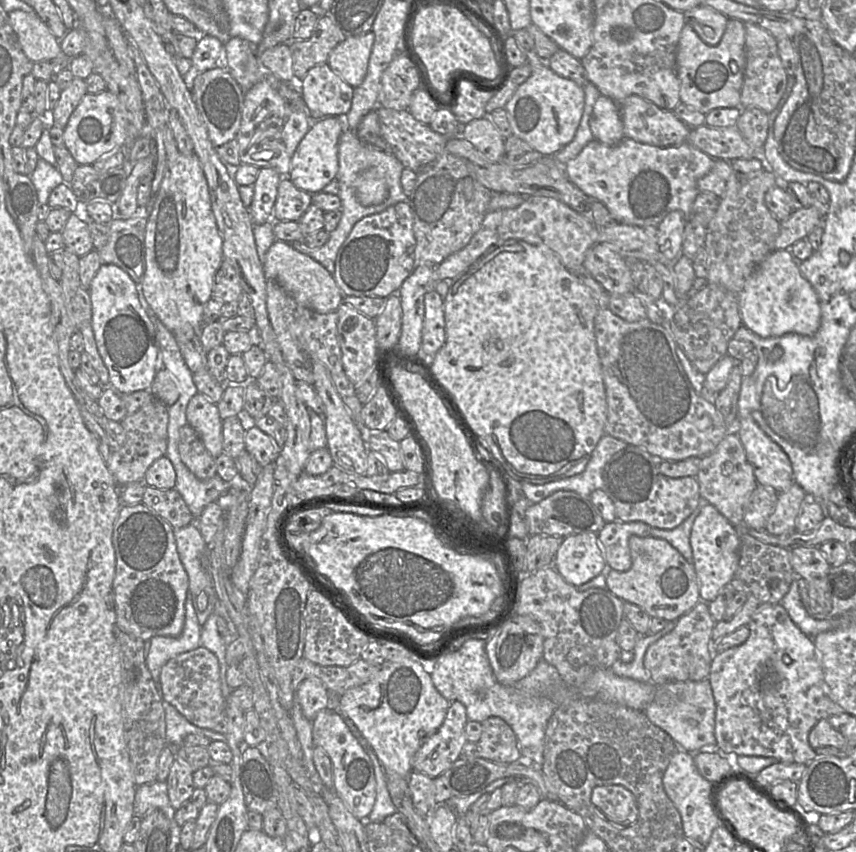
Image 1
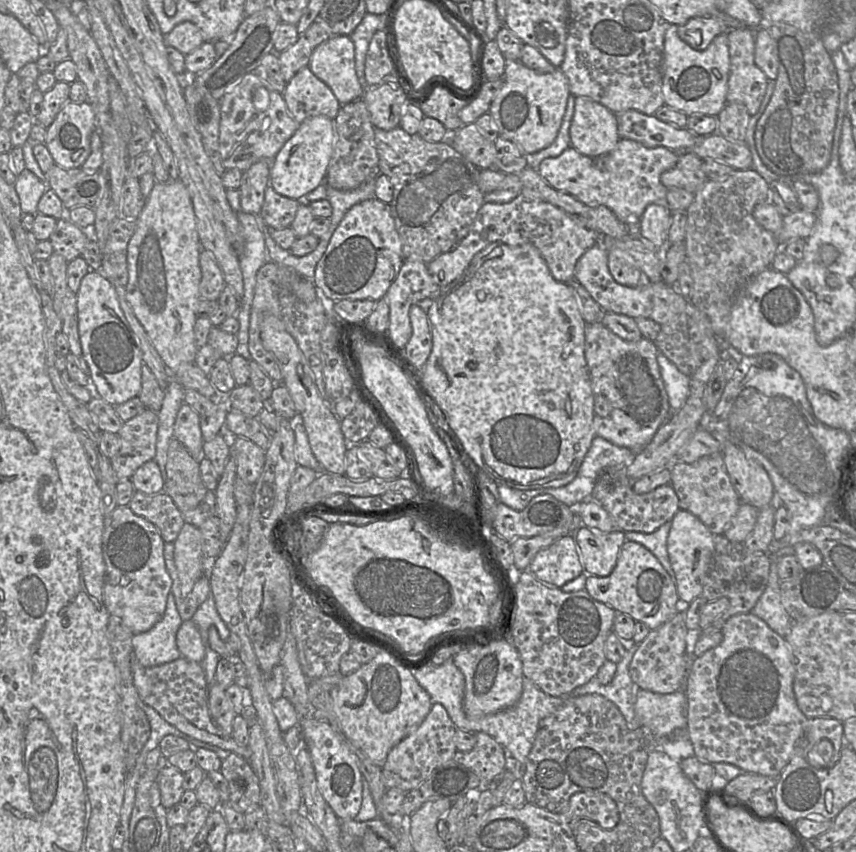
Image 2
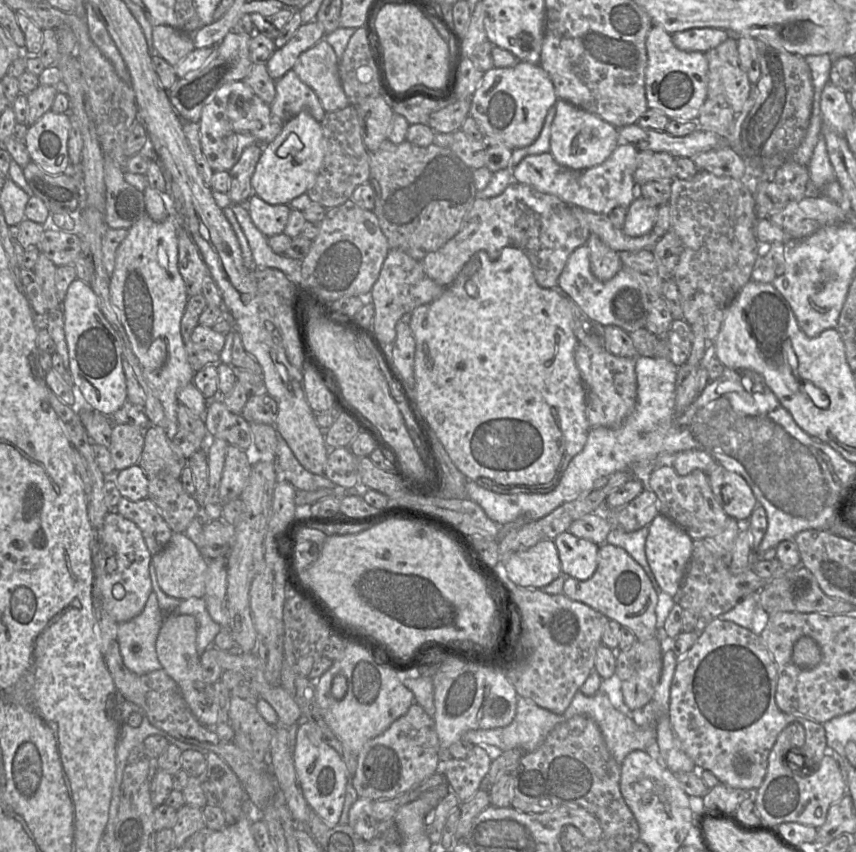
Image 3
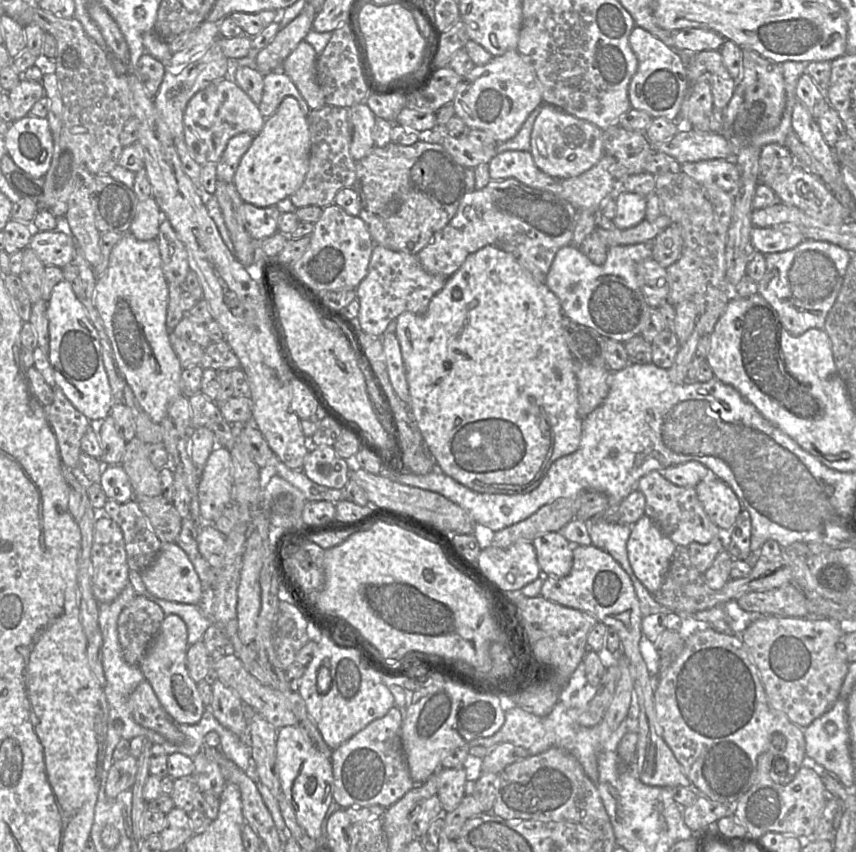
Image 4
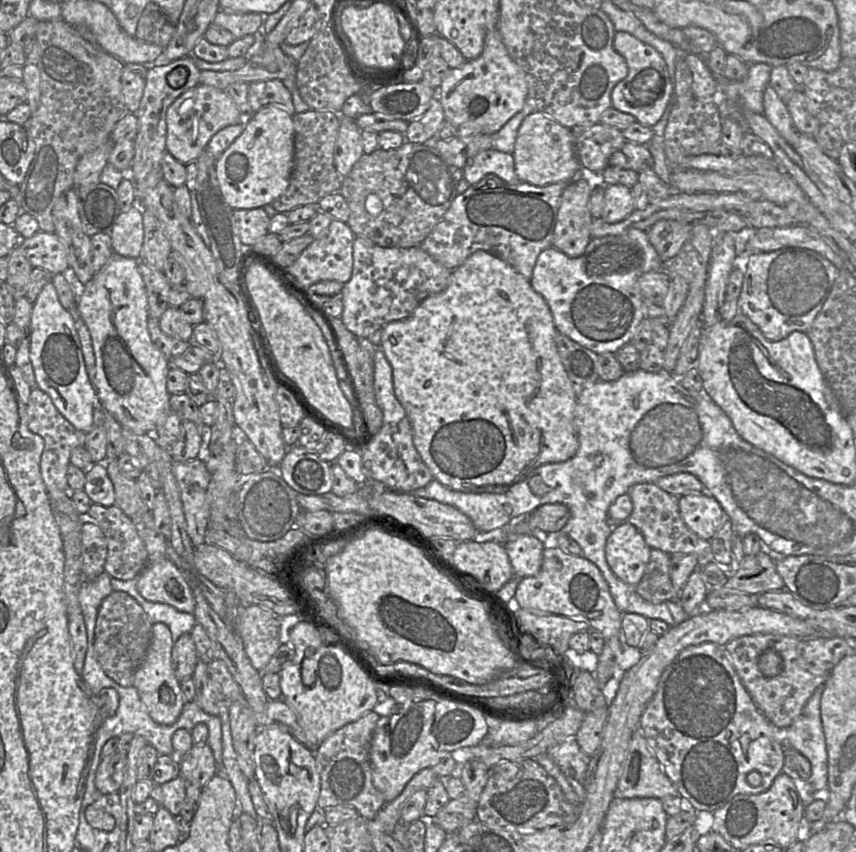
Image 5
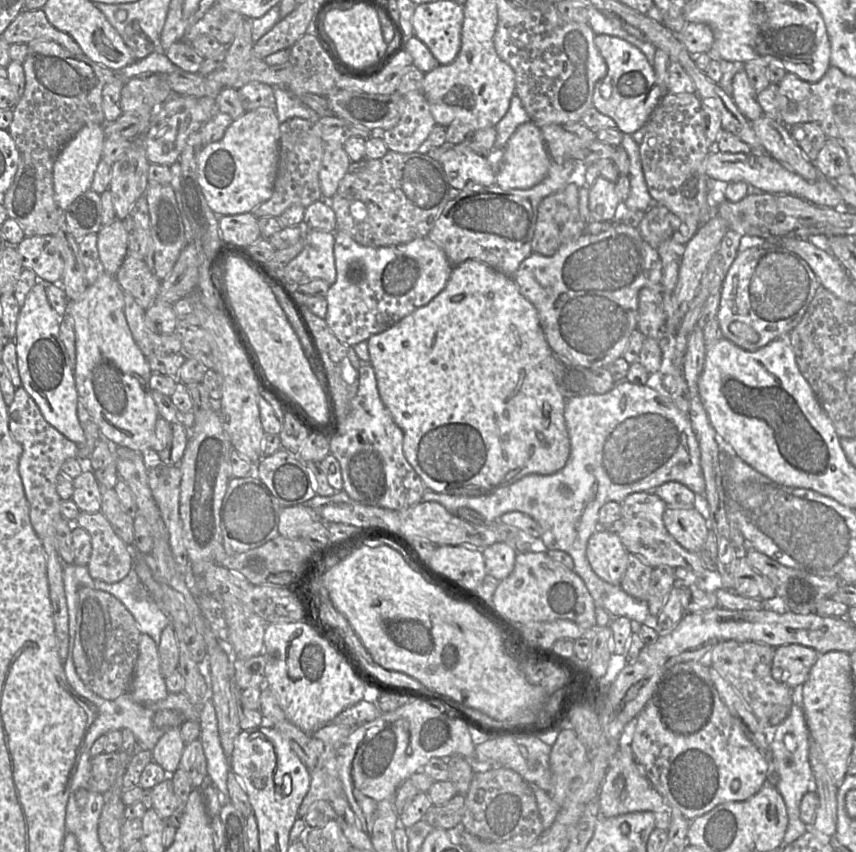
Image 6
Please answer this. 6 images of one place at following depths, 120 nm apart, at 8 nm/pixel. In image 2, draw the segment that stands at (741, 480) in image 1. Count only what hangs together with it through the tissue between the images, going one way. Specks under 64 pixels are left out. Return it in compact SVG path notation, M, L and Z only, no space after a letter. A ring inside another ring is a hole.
M722 453L712 454L689 464L675 461L669 468L670 485L678 497L680 510L695 515L714 535L722 535L742 503L731 483Z

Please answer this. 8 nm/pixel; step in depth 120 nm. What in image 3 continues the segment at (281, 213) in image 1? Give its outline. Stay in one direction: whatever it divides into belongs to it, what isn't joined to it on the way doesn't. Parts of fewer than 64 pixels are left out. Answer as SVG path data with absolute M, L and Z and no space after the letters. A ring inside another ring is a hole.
M253 195L245 204L255 226L266 236L281 234L292 210L289 204L271 205Z

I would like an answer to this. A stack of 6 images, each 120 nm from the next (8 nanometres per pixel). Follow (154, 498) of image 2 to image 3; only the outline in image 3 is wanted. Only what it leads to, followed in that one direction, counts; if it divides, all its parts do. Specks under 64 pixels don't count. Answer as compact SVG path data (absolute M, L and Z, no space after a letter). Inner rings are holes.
M121 497L115 510L138 526L152 556L163 550L172 537L171 528L149 498L131 501Z

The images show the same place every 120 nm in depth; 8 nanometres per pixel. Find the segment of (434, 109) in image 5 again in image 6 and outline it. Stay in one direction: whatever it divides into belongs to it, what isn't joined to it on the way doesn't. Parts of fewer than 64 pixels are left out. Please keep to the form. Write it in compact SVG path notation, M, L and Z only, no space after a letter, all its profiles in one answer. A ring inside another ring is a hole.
M423 92L401 93L399 113L396 126L389 130L373 130L371 137L381 137L388 151L402 154L416 152L436 125Z

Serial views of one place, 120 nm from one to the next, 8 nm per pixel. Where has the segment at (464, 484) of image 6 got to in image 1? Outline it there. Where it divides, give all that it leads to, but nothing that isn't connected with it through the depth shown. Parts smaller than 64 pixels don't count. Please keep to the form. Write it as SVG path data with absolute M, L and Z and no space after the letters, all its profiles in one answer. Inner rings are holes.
M516 239L488 252L465 273L451 282L452 285L444 298L445 343L429 361L433 374L449 392L467 424L486 448L485 461L521 484L546 484L581 473L597 443L605 435L607 422L606 389L594 332L594 319L599 308L589 288L552 252L544 247Z

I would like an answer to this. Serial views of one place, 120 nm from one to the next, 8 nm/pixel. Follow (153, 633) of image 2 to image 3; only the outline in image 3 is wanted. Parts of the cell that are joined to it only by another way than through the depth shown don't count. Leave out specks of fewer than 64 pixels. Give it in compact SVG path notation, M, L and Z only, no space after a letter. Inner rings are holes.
M152 592L143 611L135 618L118 623L117 642L124 665L133 673L144 675L161 668L156 640L164 617Z

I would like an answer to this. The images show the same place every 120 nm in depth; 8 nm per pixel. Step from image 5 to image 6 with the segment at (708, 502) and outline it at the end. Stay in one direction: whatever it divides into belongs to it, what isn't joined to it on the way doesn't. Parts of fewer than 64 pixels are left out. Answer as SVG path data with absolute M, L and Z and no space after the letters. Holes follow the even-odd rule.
M669 508L663 514L667 531L686 550L699 552L705 545L708 528L705 518L695 508Z

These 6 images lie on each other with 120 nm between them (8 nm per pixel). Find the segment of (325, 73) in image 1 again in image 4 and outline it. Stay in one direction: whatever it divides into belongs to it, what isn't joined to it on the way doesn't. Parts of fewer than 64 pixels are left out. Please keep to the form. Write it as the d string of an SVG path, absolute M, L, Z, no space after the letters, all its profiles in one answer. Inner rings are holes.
M275 70L264 74L263 96L258 104L264 118L271 117L286 97L293 97L299 101L303 112L308 114L311 110L302 98L297 87L283 70Z

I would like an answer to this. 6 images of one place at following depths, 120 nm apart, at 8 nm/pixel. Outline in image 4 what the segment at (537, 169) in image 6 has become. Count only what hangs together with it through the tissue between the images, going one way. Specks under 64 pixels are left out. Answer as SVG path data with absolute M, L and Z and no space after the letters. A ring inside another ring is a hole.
M543 105L532 127L529 152L536 166L547 175L575 177L590 170L604 156L603 130L554 106Z

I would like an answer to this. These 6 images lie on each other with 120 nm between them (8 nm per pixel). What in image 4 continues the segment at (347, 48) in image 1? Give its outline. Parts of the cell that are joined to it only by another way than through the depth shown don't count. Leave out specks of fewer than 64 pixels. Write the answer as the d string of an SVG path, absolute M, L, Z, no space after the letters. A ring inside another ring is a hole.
M302 41L279 69L290 77L311 110L326 105L323 92L316 79L317 57L314 47Z

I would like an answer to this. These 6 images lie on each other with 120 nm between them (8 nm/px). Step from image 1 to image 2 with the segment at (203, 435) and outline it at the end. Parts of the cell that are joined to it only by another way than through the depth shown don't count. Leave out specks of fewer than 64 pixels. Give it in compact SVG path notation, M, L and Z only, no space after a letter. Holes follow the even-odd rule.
M187 404L179 409L174 423L174 439L180 441L199 462L204 459L204 439L200 428L200 416Z

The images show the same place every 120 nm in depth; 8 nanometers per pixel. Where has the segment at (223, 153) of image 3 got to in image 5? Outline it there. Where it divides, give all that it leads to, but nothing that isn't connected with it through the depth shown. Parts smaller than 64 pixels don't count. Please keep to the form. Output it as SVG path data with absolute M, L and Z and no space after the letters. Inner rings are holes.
M199 84L180 95L167 110L166 151L184 164L195 162L218 131L230 125L245 123L248 116L238 110L225 90Z

